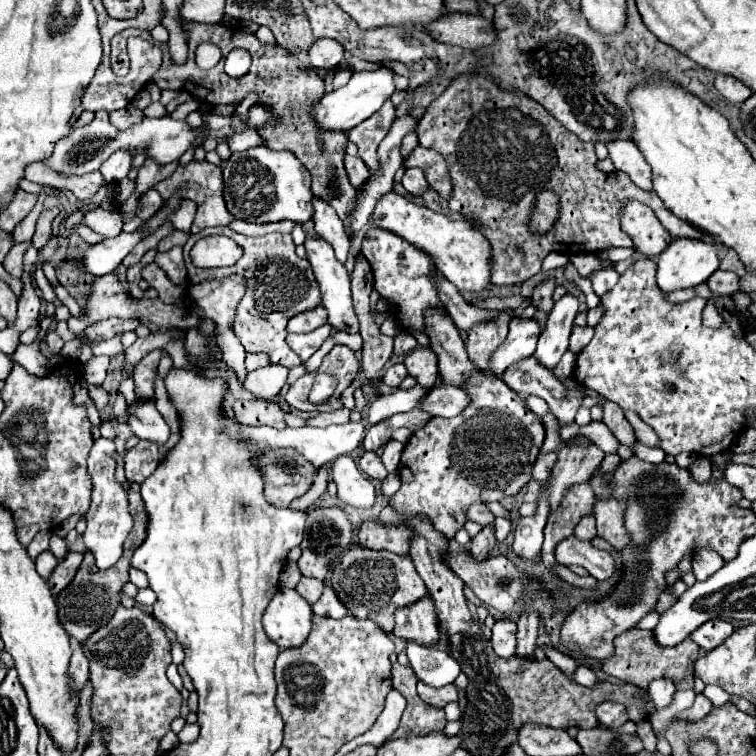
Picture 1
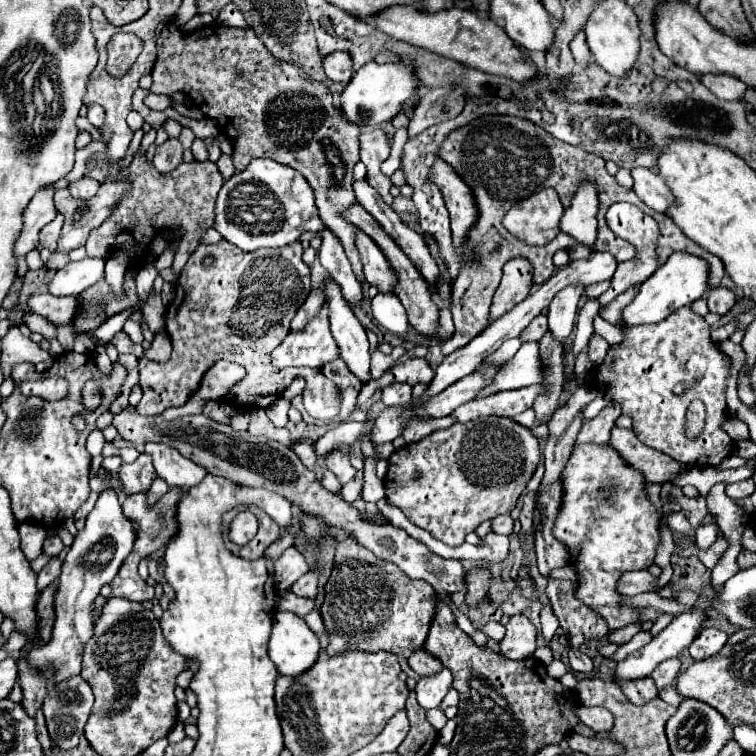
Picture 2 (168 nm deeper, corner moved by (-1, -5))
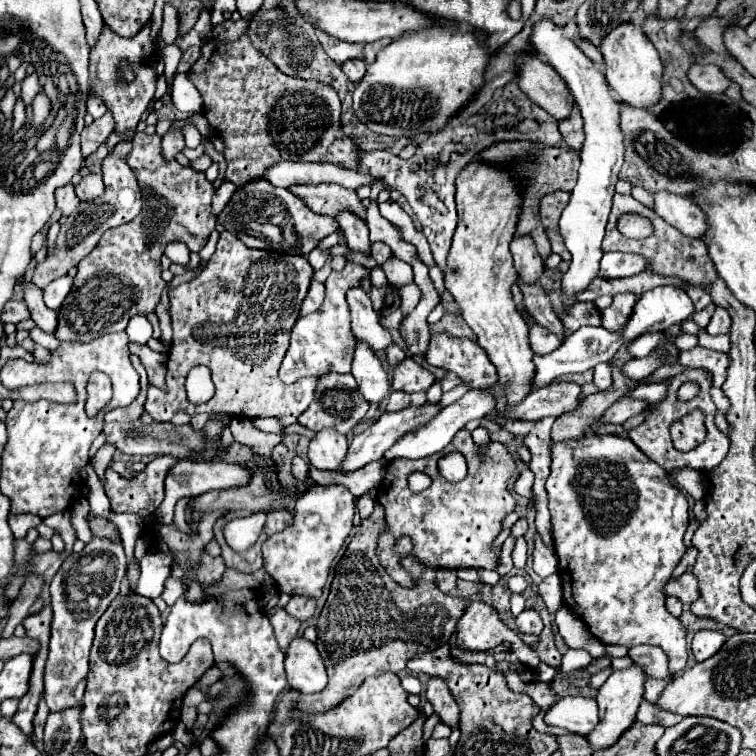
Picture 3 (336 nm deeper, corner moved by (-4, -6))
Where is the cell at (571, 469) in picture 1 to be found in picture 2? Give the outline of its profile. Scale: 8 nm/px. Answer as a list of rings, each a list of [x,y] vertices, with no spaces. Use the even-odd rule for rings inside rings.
[[[609,403],[605,409],[601,409],[601,413],[597,417],[583,423],[577,443],[599,443],[599,445],[609,443],[609,433],[619,415],[621,415],[621,405]]]

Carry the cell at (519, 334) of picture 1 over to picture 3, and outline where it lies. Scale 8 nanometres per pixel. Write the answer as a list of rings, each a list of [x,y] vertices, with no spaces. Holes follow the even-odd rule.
[[[426,402],[422,406],[408,406],[408,408],[402,408],[400,412],[382,412],[372,426],[368,426],[364,432],[356,434],[350,448],[348,448],[348,456],[342,464],[342,472],[352,472],[352,470],[358,470],[362,466],[366,466],[368,462],[374,462],[374,460],[382,460],[384,452],[396,442],[400,440],[400,436],[404,436],[404,432],[412,432],[412,428],[420,428],[420,424],[426,424],[428,420],[432,420],[432,416],[436,416],[436,412],[440,412],[440,404],[438,402]]]

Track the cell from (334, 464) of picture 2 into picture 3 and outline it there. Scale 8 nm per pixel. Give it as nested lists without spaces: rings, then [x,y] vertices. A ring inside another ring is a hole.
[[[326,428],[316,434],[316,438],[310,442],[308,460],[314,468],[328,468],[328,470],[340,470],[340,464],[344,462],[344,456],[348,452],[348,440],[344,434]]]

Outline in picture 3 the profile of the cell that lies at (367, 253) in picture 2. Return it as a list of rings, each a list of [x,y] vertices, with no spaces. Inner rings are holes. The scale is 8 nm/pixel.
[[[340,212],[336,216],[342,232],[344,232],[344,240],[346,240],[346,246],[354,252],[360,252],[364,256],[370,256],[372,252],[372,242],[370,242],[370,236],[368,236],[368,230],[366,230],[366,222],[360,220],[358,216],[350,214],[350,212]]]

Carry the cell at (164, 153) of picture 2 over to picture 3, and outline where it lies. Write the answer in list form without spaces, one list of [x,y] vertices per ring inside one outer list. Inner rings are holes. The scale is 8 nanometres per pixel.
[[[166,132],[162,138],[162,156],[164,160],[174,160],[176,154],[184,148],[184,136],[182,132]]]

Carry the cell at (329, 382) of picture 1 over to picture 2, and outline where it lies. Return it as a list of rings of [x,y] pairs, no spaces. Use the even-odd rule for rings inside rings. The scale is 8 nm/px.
[[[219,241],[217,245],[199,245],[197,251],[189,257],[187,265],[181,271],[181,277],[175,287],[175,305],[171,303],[167,309],[167,323],[165,327],[169,329],[169,337],[173,343],[173,353],[171,359],[165,363],[155,363],[143,357],[139,361],[139,385],[143,389],[143,399],[137,405],[139,415],[159,415],[167,407],[181,407],[189,401],[189,397],[199,389],[203,375],[215,365],[215,361],[225,359],[225,361],[235,361],[245,367],[245,377],[237,381],[229,393],[223,397],[223,401],[243,409],[243,407],[257,407],[257,409],[267,409],[273,405],[285,389],[291,385],[295,377],[305,379],[305,389],[301,393],[305,401],[305,409],[311,417],[319,421],[331,421],[337,417],[341,397],[337,395],[337,387],[331,379],[327,379],[321,369],[281,369],[277,371],[271,365],[271,351],[281,343],[281,339],[287,337],[289,333],[289,321],[297,313],[297,307],[305,301],[305,295],[311,291],[311,279],[309,279],[309,267],[301,259],[303,247],[301,243],[293,243],[289,247],[281,249],[257,249],[251,253],[241,251],[239,247],[233,247],[229,241]],[[205,257],[211,257],[211,265],[203,265]]]

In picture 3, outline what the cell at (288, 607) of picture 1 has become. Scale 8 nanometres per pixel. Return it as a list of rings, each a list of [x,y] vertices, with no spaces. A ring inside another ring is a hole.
[[[296,636],[286,652],[286,676],[288,686],[300,690],[302,694],[320,692],[326,686],[326,668],[322,664],[322,656],[314,642],[304,640],[304,636]]]

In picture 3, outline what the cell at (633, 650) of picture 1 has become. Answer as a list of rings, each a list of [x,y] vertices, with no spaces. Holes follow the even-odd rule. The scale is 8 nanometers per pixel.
[[[642,700],[640,708],[636,712],[636,718],[642,724],[662,724],[662,726],[674,726],[682,720],[682,716],[676,716],[674,712],[664,712],[662,708],[656,708],[652,702]]]

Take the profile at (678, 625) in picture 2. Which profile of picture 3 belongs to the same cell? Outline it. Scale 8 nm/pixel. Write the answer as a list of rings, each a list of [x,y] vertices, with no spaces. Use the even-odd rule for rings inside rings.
[[[632,664],[624,670],[614,670],[610,678],[600,686],[596,696],[598,708],[600,708],[600,724],[586,736],[594,750],[608,748],[610,744],[614,744],[620,738],[620,734],[626,728],[630,728],[630,724],[636,720],[636,710],[644,694],[644,680],[648,680],[648,674],[644,672],[644,668],[640,668],[638,664]]]

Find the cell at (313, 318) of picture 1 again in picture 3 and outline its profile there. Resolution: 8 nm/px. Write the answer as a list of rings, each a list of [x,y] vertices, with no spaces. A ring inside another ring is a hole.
[[[312,280],[310,290],[308,290],[308,294],[306,294],[304,302],[302,302],[300,316],[306,316],[306,314],[310,314],[310,312],[318,310],[318,308],[320,308],[320,304],[322,304],[322,300],[324,300],[324,284],[320,284],[320,282]]]

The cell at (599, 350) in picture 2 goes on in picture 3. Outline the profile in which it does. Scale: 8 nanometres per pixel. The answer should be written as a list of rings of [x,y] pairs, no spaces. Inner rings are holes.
[[[611,364],[614,384],[604,392],[594,392],[582,398],[582,402],[568,414],[558,416],[552,426],[552,440],[564,442],[564,440],[578,440],[588,432],[592,422],[600,420],[604,410],[612,406],[616,400],[620,400],[628,390],[636,386],[634,380],[626,378],[619,367]]]

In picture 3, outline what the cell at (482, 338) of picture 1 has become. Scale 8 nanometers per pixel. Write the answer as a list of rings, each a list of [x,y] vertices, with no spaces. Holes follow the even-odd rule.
[[[520,236],[514,238],[510,244],[510,252],[514,256],[514,268],[518,272],[520,282],[524,284],[534,284],[544,272],[544,262],[540,254],[536,252],[536,246],[530,236]]]

